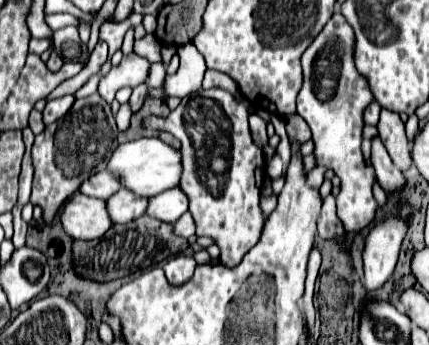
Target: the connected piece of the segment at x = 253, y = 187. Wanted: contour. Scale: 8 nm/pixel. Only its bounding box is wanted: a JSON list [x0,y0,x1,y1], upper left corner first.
[163,87,267,267]

